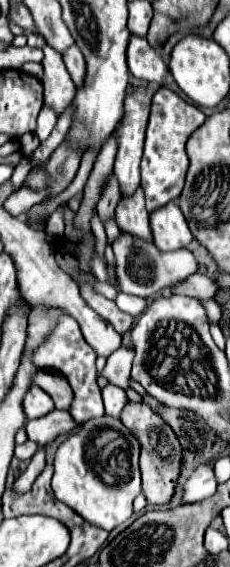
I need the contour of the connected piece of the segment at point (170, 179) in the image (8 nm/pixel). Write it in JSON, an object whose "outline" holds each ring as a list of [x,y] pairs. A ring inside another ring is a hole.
{"outline":[[[160,87],[156,95],[152,97],[152,111],[150,111],[150,121],[146,129],[146,147],[144,147],[144,157],[140,165],[142,173],[142,189],[146,195],[146,209],[152,213],[166,203],[174,201],[184,187],[184,177],[188,171],[188,155],[184,151],[188,137],[204,123],[206,115],[186,103],[182,97],[178,97],[174,91]]]}

